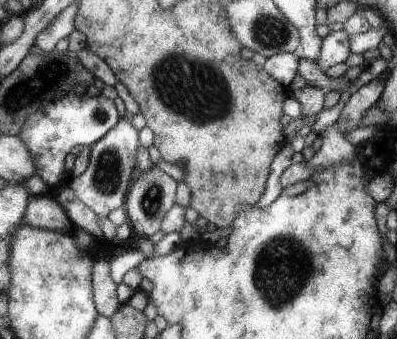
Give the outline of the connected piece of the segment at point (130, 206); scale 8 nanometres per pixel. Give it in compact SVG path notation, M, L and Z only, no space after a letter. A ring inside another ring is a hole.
M158 167L142 172L136 180L130 183L130 190L126 194L125 209L127 224L132 230L132 236L138 238L152 238L162 228L162 220L168 210L174 206L178 182Z

